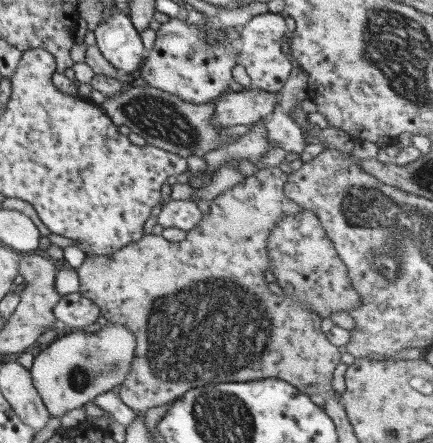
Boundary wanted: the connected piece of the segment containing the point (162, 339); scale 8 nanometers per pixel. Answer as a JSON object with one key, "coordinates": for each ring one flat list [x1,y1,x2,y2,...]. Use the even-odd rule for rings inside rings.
{"coordinates":[[266,167,255,171,254,174,247,176,241,183,235,184,233,187,222,191,215,198,211,199,209,201,209,212,202,215,195,229,185,232,186,236,183,238,183,241,168,242,161,236,158,237,153,234,147,234,136,242,127,244,127,247,121,248,111,254,85,255,81,265,77,269,74,269,78,278,77,292,86,299,92,300,94,304,99,307,100,315,103,316,105,320,113,324,122,324,129,332,133,333,134,339,136,340,136,345,134,346,135,354,133,354,131,361,131,372,125,376,124,383,119,387,118,392,118,397,121,399,121,402,126,404,131,410,144,413,146,410,149,410,149,408,155,408,155,406,161,406,161,404,170,404,184,392,203,385,215,385,240,380,266,380,270,377,283,380,306,395,325,395,328,392,332,392,331,378,335,366,340,363,340,353,336,346,327,341,325,333,319,329,320,318,315,313,309,312,303,305,295,302,291,302,291,308,267,308,267,312,271,310,271,312,269,312,271,320,283,320,283,324,289,322,289,326,271,326,271,332,273,332,273,328,283,328,283,330,285,330,285,332,283,332,285,338,273,338,275,334,271,334,271,338,269,338,269,332,267,332,269,320,265,318,265,312,263,312,261,304,257,302,257,298,259,298,261,302,271,302,271,300,273,300,273,302,277,304,279,299,281,299,281,297,274,295,267,289,267,280,265,280,265,270,270,270,270,260,265,250,265,243,267,243,271,226,277,224,284,216,289,216,302,210,296,202,289,200,283,194,285,179,287,179,286,174,281,172,277,167]]}

